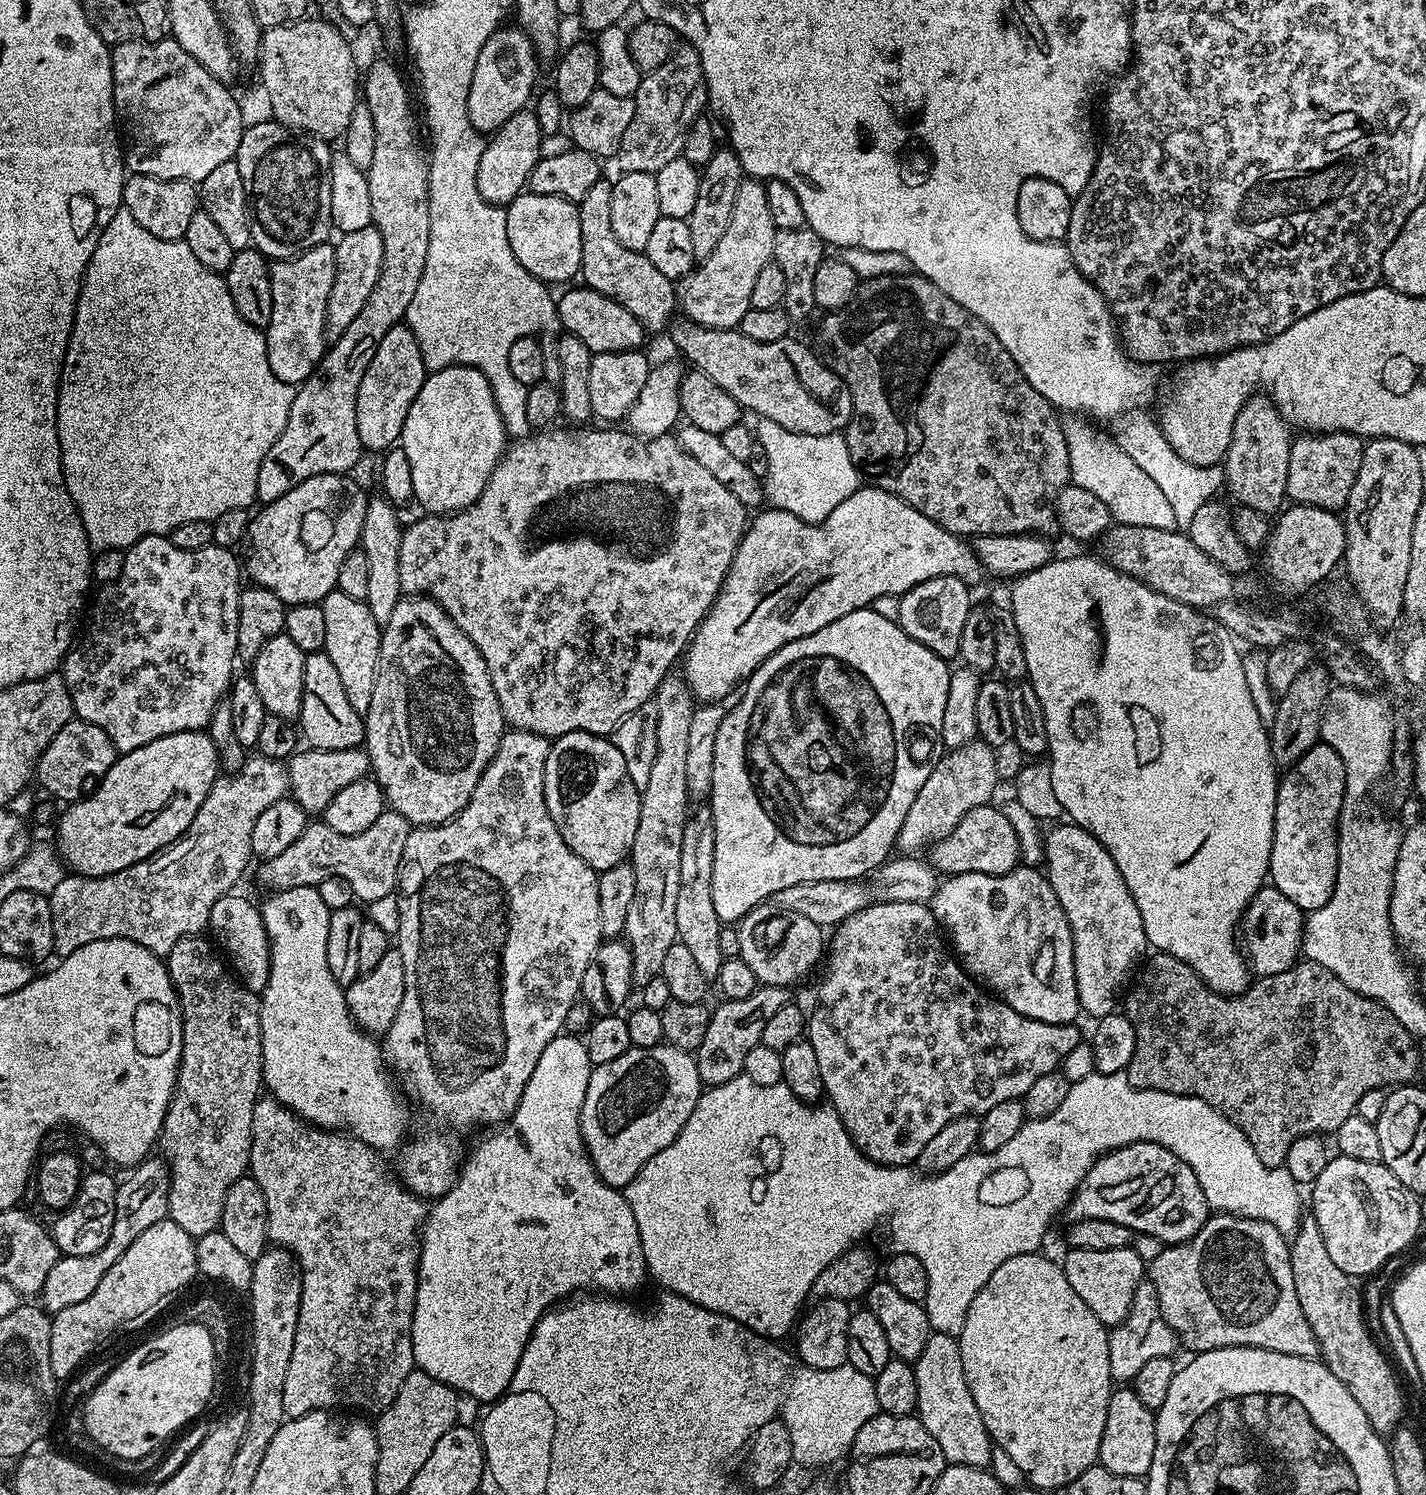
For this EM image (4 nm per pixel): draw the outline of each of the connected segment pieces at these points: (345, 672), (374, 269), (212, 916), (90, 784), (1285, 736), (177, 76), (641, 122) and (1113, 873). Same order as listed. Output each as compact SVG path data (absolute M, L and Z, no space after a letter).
M338 590L321 600L320 605L322 615L326 618L326 642L323 651L338 669L350 706L354 706L354 710L362 714L368 712L370 698L374 694L374 674L378 666L382 625L376 621L374 614L370 614L365 601L350 598L350 594L342 594Z
M363 228L353 232L343 233L339 237L340 241L335 241L336 249L336 273L334 274L334 290L330 290L330 302L326 302L326 326L324 331L329 341L335 342L344 333L346 326L362 314L362 306L366 306L366 298L370 298L370 290L378 282L378 274L382 270L382 234L378 234L376 228Z
M229 894L218 898L218 902L210 906L208 928L213 932L211 935L219 951L226 957L236 979L252 992L263 994L266 982L270 982L270 942L266 926L262 922L260 908L252 905L246 897L236 895Z
M74 718L66 722L66 726L58 730L58 734L54 734L50 746L46 746L46 750L36 763L34 776L37 781L40 779L42 787L48 788L49 797L57 801L75 802L95 790L96 785L110 770L117 755L116 748L110 742L106 730L85 720Z
M1310 664L1300 672L1288 690L1279 695L1274 718L1268 726L1271 754L1277 767L1291 767L1306 750L1310 750L1310 746L1319 743L1321 722L1331 689L1332 679L1327 669L1320 664Z
M171 38L127 40L115 45L111 53L114 106L118 128L126 145L124 163L129 173L163 180L199 182L217 166L222 166L222 162L235 157L238 142L242 142L246 119L225 81L214 78L202 62L194 62L194 58L190 58L190 54L186 54L186 50Z
M687 42L681 43L670 59L662 62L662 66L658 66L658 70L647 73L641 79L634 99L636 102L634 118L630 126L626 126L626 134L622 134L620 151L616 153L614 160L615 163L620 163L621 173L651 172L655 174L662 170L662 166L666 163L673 162L683 153L688 128L693 120L701 119L703 112L700 111L708 104L708 87L702 70L702 62L698 58L698 50L694 50Z
M1063 823L1047 830L1043 837L1043 867L1054 894L1058 894L1066 922L1070 922L1081 1013L1091 1018L1109 1016L1117 1011L1145 955L1144 948L1149 947L1146 930L1142 914L1106 846L1076 824Z

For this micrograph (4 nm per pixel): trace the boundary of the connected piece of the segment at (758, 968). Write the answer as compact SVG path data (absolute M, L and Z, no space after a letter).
M765 902L757 906L752 912L747 912L743 920L738 924L738 942L740 943L741 960L754 970L757 981L761 985L769 984L779 988L791 989L792 984L799 980L804 980L816 968L816 963L821 963L822 957L826 952L826 932L819 928L810 918L805 918L803 914L794 914L794 910L779 908L775 902Z

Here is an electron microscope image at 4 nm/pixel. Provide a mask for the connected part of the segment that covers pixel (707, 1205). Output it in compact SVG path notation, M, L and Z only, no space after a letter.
M1094 1071L1086 1078L1069 1084L1066 1098L1062 1101L1062 1106L1054 1110L1054 1114L1041 1120L1028 1120L1018 1130L1018 1134L1014 1134L1014 1138L1006 1142L1006 1146L993 1152L973 1151L972 1155L954 1162L954 1166L950 1166L946 1171L935 1174L921 1174L908 1166L879 1164L866 1158L866 1154L862 1154L862 1150L858 1150L858 1146L850 1138L842 1118L838 1118L834 1109L830 1106L816 1107L820 1106L813 1106L797 1098L783 1082L774 1086L758 1086L758 1082L750 1082L750 1078L742 1074L730 1082L714 1084L707 1090L701 1091L698 1106L694 1106L694 1114L690 1114L678 1138L674 1138L674 1142L670 1142L666 1150L658 1150L658 1154L654 1154L654 1158L650 1158L650 1162L646 1162L646 1166L642 1166L642 1170L638 1170L638 1174L628 1183L628 1187L623 1189L630 1210L634 1210L634 1222L638 1222L638 1238L642 1238L642 1254L648 1263L649 1277L653 1281L656 1279L664 1292L673 1292L675 1296L686 1298L706 1310L714 1310L726 1318L734 1318L734 1322L754 1330L760 1336L779 1341L780 1336L793 1331L805 1307L804 1299L807 1301L811 1297L811 1287L814 1286L815 1279L822 1270L826 1270L848 1249L864 1242L864 1239L879 1224L885 1224L888 1227L888 1236L892 1239L893 1249L896 1252L914 1254L914 1258L918 1258L918 1262L926 1266L928 1293L923 1306L928 1311L928 1321L932 1324L932 1331L959 1337L962 1326L966 1326L966 1310L970 1310L970 1302L974 1302L978 1290L982 1290L982 1286L990 1282L990 1274L994 1274L994 1270L998 1270L998 1266L1002 1266L1002 1262L1007 1262L1009 1258L1018 1258L1018 1254L1030 1254L1041 1247L1039 1244L1043 1242L1052 1219L1059 1212L1061 1215L1067 1209L1069 1202L1072 1201L1072 1195L1076 1193L1082 1178L1086 1178L1090 1166L1094 1166L1097 1158L1138 1142L1157 1144L1170 1150L1170 1154L1182 1158L1182 1162L1186 1162L1186 1166L1194 1170L1194 1178L1198 1178L1198 1186L1202 1186L1202 1194L1206 1194L1209 1209L1229 1216L1265 1220L1270 1226L1277 1228L1285 1238L1292 1237L1300 1225L1302 1188L1289 1174L1287 1168L1283 1166L1267 1168L1262 1158L1254 1154L1254 1146L1250 1146L1246 1134L1242 1134L1242 1130L1238 1130L1238 1126L1234 1126L1234 1122L1227 1120L1221 1112L1214 1110L1214 1106L1202 1102L1202 1098L1175 1096L1153 1088L1136 1088L1124 1072L1102 1074Z

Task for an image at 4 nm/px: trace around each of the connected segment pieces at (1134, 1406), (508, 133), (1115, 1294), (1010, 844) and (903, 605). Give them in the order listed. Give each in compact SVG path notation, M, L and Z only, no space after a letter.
M1120 1386L1113 1391L1106 1410L1106 1426L1102 1430L1099 1467L1123 1476L1147 1477L1154 1462L1156 1445L1156 1412L1142 1406L1131 1387Z
M524 109L511 115L485 143L478 162L478 194L496 207L505 207L525 189L529 174L541 157L541 127L533 111Z
M1130 1246L1114 1250L1088 1250L1069 1247L1062 1259L1066 1282L1074 1294L1094 1310L1105 1326L1121 1324L1134 1302L1134 1290L1138 1290L1146 1276L1146 1264Z
M991 803L970 810L957 828L930 848L931 863L945 877L958 874L1006 874L1021 863L1020 838L999 807Z
M953 576L930 578L926 582L918 582L918 586L900 597L898 606L898 623L900 629L914 642L922 642L934 654L945 658L959 657L959 643L962 641L962 630L966 620L974 611L969 585Z

